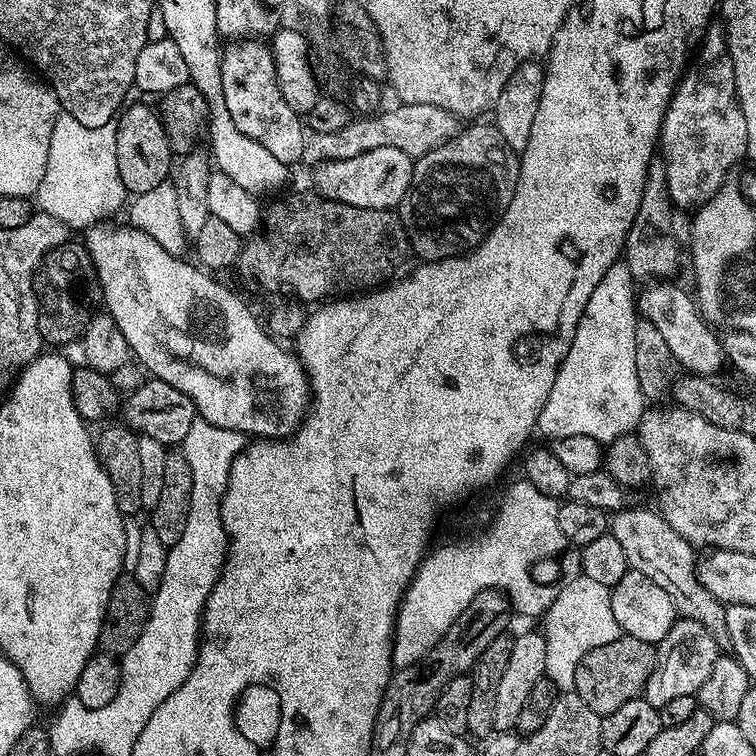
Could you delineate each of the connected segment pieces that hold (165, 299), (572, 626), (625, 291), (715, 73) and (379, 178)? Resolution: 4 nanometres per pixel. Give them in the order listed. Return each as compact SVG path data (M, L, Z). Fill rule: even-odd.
M101 222L99 224L93 224L88 228L86 235L88 235L86 247L92 259L94 270L96 271L96 283L98 285L99 295L102 297L102 304L104 300L105 306L108 307L105 308L107 315L112 316L118 326L118 330L122 330L122 338L126 338L129 353L139 361L149 377L174 386L174 390L182 390L182 394L186 394L186 398L190 398L190 402L194 402L197 417L206 422L210 422L210 426L222 426L226 430L243 432L245 437L248 438L263 438L265 440L283 440L291 437L295 433L296 429L304 423L304 418L308 414L308 405L310 403L308 376L304 373L299 356L293 354L289 349L288 353L284 349L287 347L283 343L277 342L272 334L265 330L261 321L259 324L249 306L236 293L232 292L226 285L214 280L211 277L213 276L211 273L201 270L195 263L192 263L193 265L187 264L184 261L186 259L181 258L179 255L168 253L154 238L143 233L140 229L131 226L115 228L112 222ZM215 356L236 356L232 360L232 369L229 372L210 370L206 376L200 376L200 360L210 360L210 358L215 358Z
M584 575L576 577L558 598L550 605L542 617L542 631L546 638L546 670L545 677L551 680L557 693L576 691L576 671L578 662L590 650L598 650L598 646L606 646L606 642L614 642L622 635L621 628L614 618L611 606L612 589L602 586L602 582L594 582Z
M617 262L606 270L606 274L602 274L602 282L598 282L594 294L590 294L590 302L586 302L586 310L582 310L578 330L574 330L574 342L570 342L570 350L554 378L554 386L550 386L550 398L546 398L536 423L539 435L548 436L549 441L554 441L571 438L574 434L586 434L586 438L594 438L602 446L607 446L618 437L639 429L646 411L646 401L642 386L638 386L638 366L634 362L637 319L637 281L630 274L628 264Z
M719 23L708 25L695 56L670 98L658 141L672 203L677 209L689 210L695 210L714 198L724 181L733 175L734 169L741 163L739 160L743 161L748 154L746 118L736 97L728 37Z
M383 146L381 149L368 150L354 158L325 160L317 163L316 188L321 197L337 200L350 206L370 210L396 210L405 203L408 188L412 184L413 157L402 150Z

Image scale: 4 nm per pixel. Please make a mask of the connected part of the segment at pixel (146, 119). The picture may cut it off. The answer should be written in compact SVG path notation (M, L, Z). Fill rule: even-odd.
M132 104L119 113L116 124L116 157L118 174L122 178L125 193L138 197L165 183L173 171L174 153L166 138L166 130L160 121L160 113L148 104Z

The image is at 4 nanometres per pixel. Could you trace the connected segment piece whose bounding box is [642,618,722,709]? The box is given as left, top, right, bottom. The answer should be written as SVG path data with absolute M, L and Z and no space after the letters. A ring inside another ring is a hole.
M677 619L656 648L656 665L646 682L642 698L650 702L650 706L660 709L674 698L696 696L702 682L710 678L710 670L714 670L714 662L722 654L722 648L716 644L719 644L717 637L712 636L710 630L702 626L702 622Z

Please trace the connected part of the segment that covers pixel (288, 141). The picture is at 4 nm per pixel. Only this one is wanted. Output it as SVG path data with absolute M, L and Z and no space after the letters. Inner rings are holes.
M260 38L237 40L223 49L220 61L222 94L234 118L234 126L238 126L242 134L254 138L254 142L266 146L266 150L270 150L278 162L295 165L295 160L299 161L304 155L306 132L301 117L288 105L286 98L282 98L271 47Z

